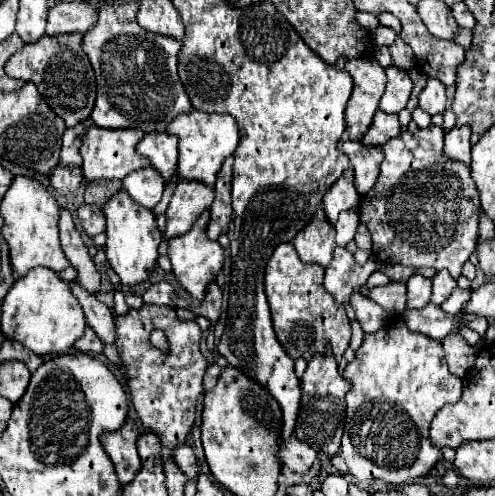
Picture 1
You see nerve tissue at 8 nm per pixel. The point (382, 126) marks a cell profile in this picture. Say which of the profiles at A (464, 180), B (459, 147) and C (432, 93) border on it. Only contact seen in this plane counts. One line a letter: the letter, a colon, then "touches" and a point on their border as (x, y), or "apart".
A: touches (391, 138)
B: apart
C: apart

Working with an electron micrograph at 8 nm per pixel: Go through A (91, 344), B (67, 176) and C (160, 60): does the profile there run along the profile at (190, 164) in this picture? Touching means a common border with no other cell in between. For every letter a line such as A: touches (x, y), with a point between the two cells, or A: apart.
A: apart
B: apart
C: touches (176, 116)

